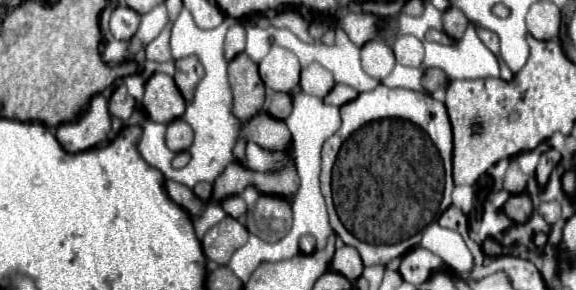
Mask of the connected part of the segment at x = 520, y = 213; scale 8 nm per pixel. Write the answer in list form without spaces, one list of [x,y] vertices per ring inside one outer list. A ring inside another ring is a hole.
[[[517,194],[517,196],[511,196],[505,204],[505,214],[515,222],[515,224],[525,224],[531,214],[533,214],[533,202],[529,198],[529,194]]]

